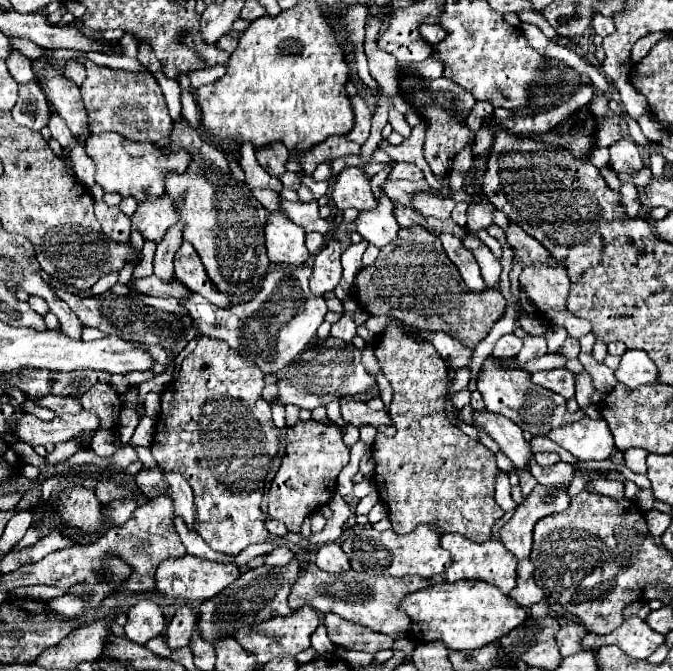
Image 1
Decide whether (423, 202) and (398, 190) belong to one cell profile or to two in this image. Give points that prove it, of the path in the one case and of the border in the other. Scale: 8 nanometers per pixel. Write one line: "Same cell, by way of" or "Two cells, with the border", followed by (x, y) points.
Two cells, with the border (411, 208), (411, 201), (413, 200), (413, 195), (416, 192), (424, 191), (432, 193), (434, 196), (440, 195)

